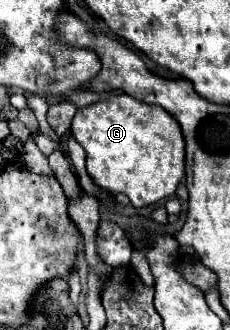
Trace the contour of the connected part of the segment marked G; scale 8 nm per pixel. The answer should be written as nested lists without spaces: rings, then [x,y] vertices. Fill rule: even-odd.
[[[127,94],[109,96],[77,110],[71,134],[83,146],[87,174],[111,194],[123,192],[135,208],[173,196],[185,176],[185,140],[179,122],[161,106],[151,106]]]

